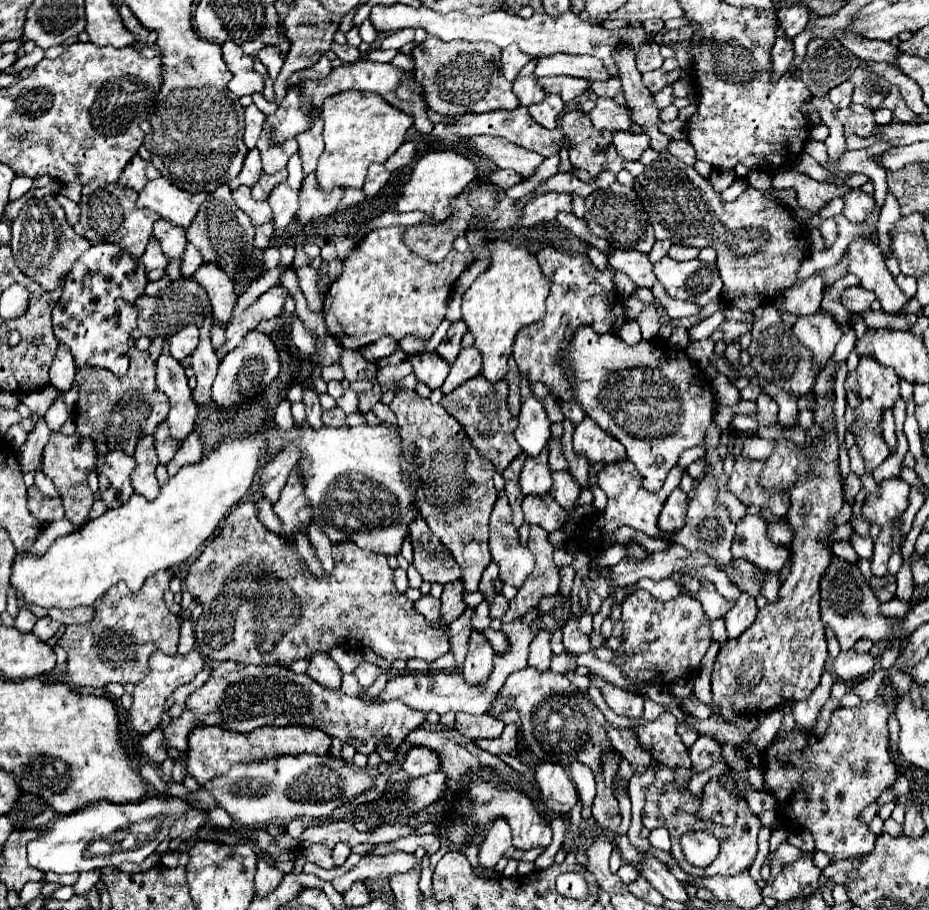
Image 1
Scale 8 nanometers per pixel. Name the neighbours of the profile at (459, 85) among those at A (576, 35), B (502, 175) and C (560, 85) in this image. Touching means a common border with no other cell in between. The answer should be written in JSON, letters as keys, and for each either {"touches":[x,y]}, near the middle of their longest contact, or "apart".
{"A":{"touches":[465,40]},"B":"apart","C":"apart"}

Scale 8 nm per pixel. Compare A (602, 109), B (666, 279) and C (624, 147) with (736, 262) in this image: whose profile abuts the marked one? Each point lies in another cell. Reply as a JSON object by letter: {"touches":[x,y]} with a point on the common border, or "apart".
{"A":{"touches":[629,110]},"B":{"touches":[720,279]},"C":{"touches":[648,137]}}

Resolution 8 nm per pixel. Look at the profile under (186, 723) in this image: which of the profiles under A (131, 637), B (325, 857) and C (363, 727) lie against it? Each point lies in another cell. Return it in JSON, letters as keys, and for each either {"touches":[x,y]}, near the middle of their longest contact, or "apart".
{"A":"apart","B":"apart","C":{"touches":[194,714]}}

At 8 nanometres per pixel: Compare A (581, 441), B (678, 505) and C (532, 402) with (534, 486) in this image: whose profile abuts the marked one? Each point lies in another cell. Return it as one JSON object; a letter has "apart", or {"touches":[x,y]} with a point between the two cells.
{"A":"apart","B":"apart","C":{"touches":[538,454]}}

